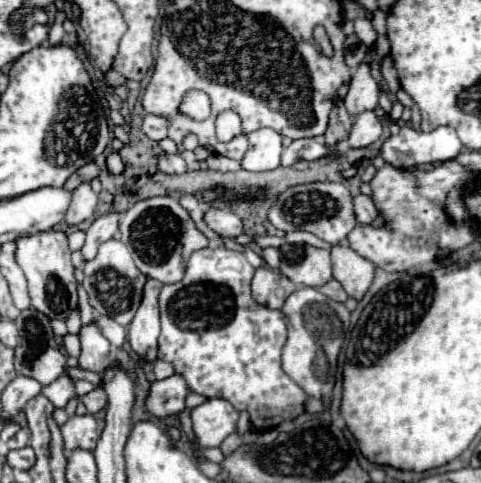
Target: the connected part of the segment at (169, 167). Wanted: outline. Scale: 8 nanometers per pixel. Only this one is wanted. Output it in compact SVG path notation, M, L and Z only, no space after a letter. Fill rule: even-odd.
M163 153L163 155L159 155L157 161L159 161L159 163L157 163L157 165L159 165L159 171L163 171L163 173L167 173L167 175L181 175L181 173L187 171L185 161L183 161L179 155Z

